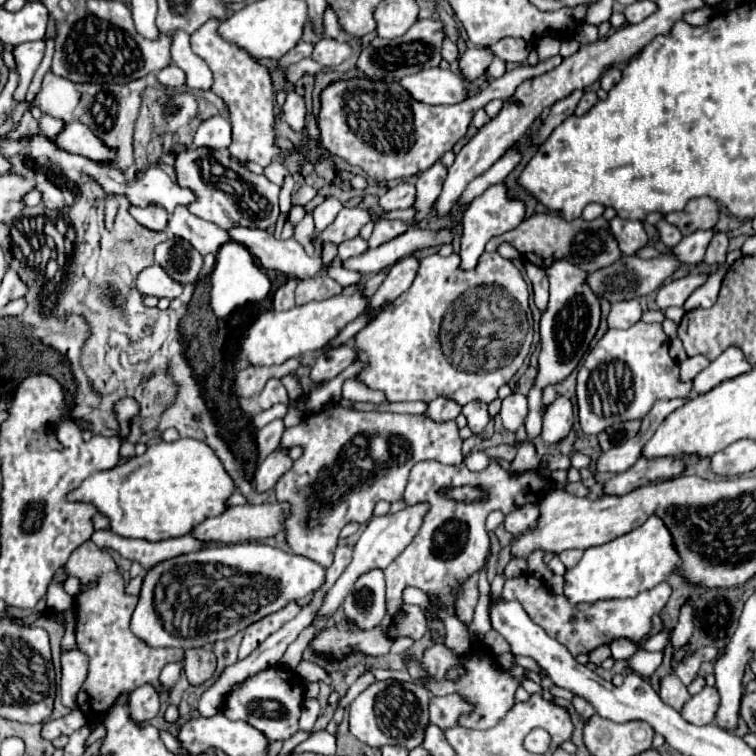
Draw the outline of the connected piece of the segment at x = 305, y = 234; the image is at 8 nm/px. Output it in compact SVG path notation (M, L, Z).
M305 215L305 219L295 227L295 235L293 235L293 237L303 245L309 256L314 255L314 247L311 243L313 231L315 231L315 227L313 227L313 217L311 217L311 215Z

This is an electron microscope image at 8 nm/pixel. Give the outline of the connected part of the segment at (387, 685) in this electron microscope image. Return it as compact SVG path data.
M375 681L349 705L349 729L369 747L399 745L411 751L423 743L423 729L429 725L429 699L431 693L423 685Z

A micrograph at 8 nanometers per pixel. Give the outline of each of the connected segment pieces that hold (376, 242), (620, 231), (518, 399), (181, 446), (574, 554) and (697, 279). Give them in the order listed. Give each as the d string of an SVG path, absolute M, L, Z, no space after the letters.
M395 219L395 221L381 221L381 223L375 225L375 229L373 229L373 233L371 233L367 243L369 243L369 247L379 247L381 243L387 243L387 241L395 239L397 235L405 233L407 229L409 229L407 223L403 223L399 219Z
M613 217L609 221L611 225L611 233L615 235L621 253L625 255L633 255L637 249L647 245L647 233L643 229L641 221L627 221L621 217Z
M515 391L511 397L503 399L503 407L499 415L507 431L517 431L527 417L527 397Z
M177 439L173 443L149 445L143 455L91 475L67 499L91 503L109 519L111 531L121 537L163 541L183 537L207 517L223 513L227 509L225 501L233 491L233 479L203 441Z
M571 549L571 551L563 551L563 553L559 553L559 559L563 561L563 565L565 565L567 569L575 567L577 561L579 561L581 557L583 557L583 551L581 551L581 549Z
M687 275L675 281L665 283L663 287L659 287L657 291L657 305L661 311L665 311L671 305L683 305L685 299L703 283L707 281L707 275Z

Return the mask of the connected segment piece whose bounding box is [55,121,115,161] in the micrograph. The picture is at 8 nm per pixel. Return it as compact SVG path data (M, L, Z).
M79 121L67 123L63 127L63 133L59 133L59 137L55 137L55 143L59 145L59 149L67 149L67 153L83 155L93 161L109 161L115 155L115 151L105 147L103 141L99 137L95 137L91 133L91 129L87 129L87 125L79 123Z

